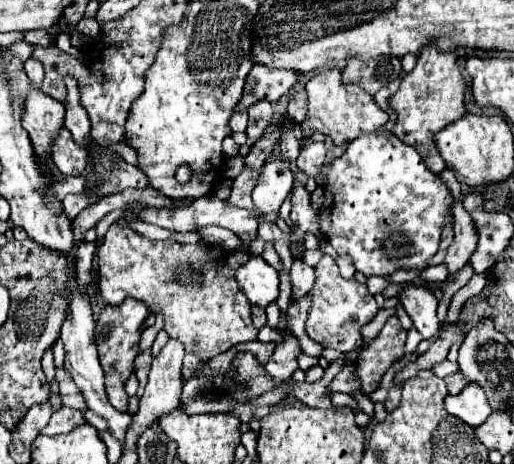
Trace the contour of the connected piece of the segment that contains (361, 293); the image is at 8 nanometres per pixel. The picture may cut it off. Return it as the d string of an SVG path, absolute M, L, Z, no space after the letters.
M323 254L319 264L315 266L315 282L311 286L311 306L307 310L305 330L307 336L325 348L333 348L339 352L351 352L363 346L361 328L375 318L379 312L373 294L365 284L359 284L355 278L343 278L335 260L329 254Z

